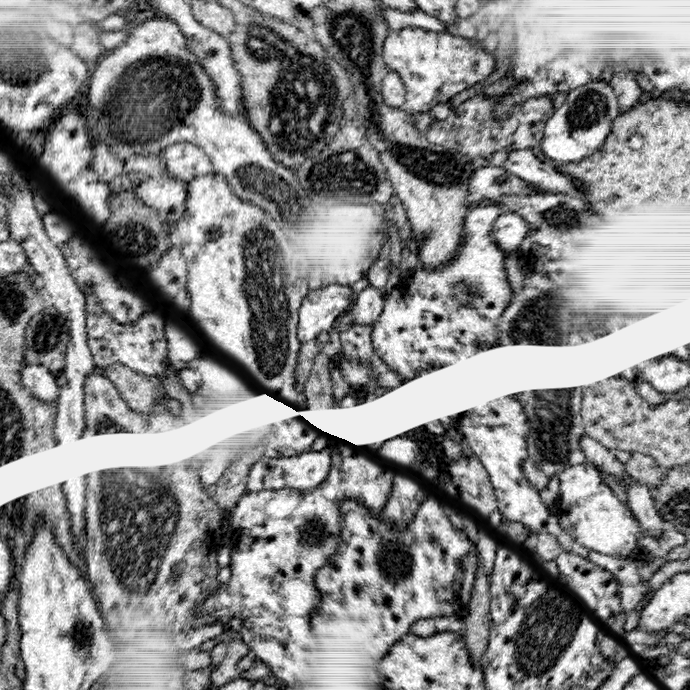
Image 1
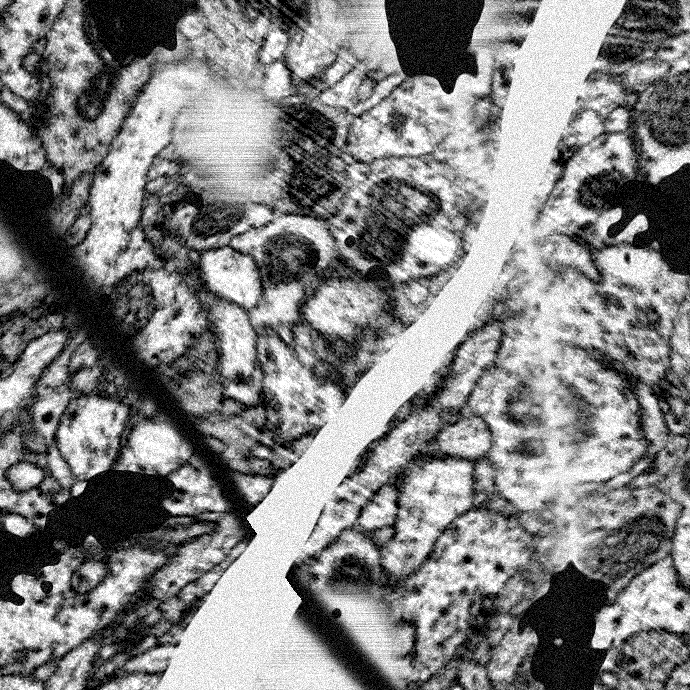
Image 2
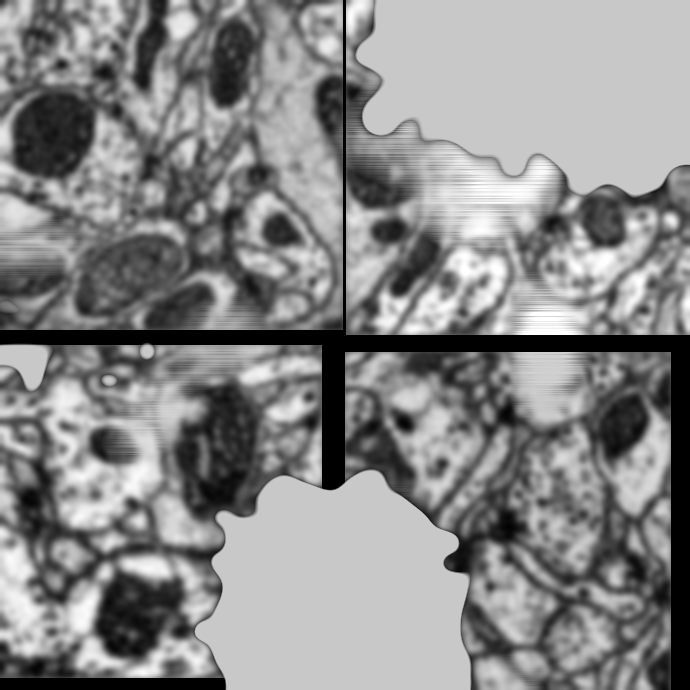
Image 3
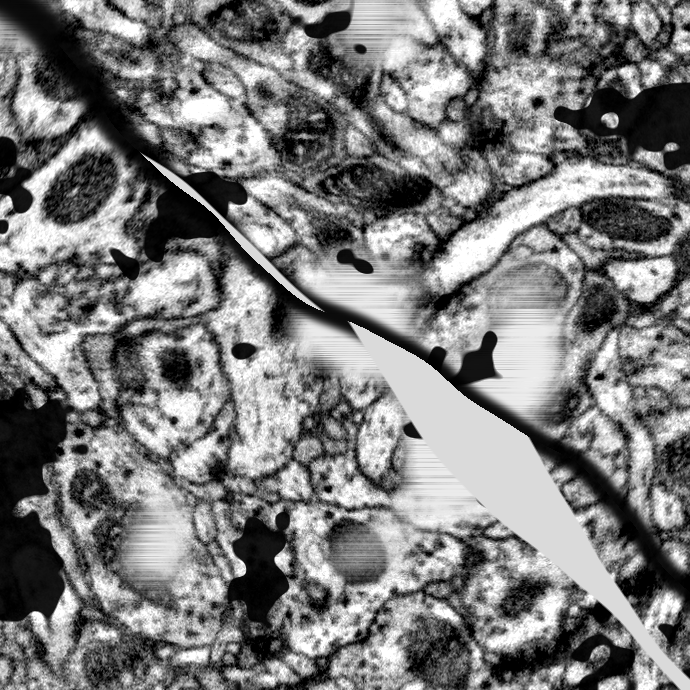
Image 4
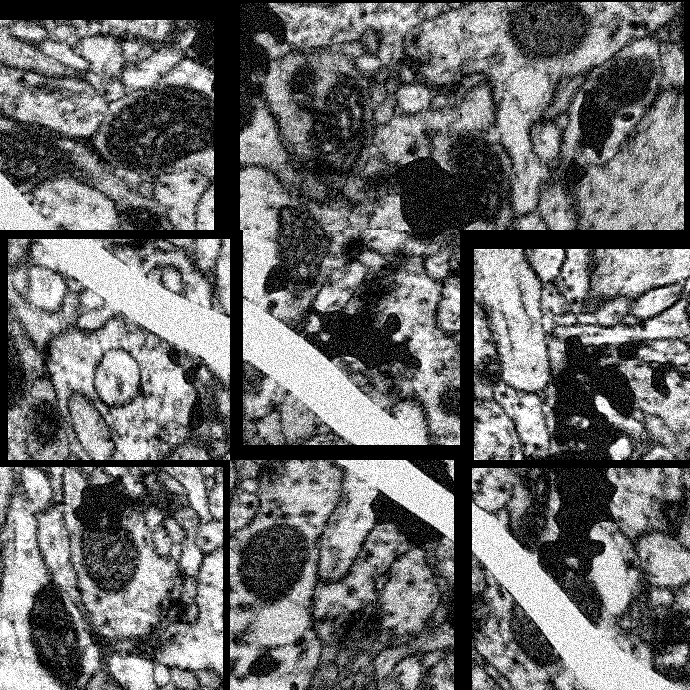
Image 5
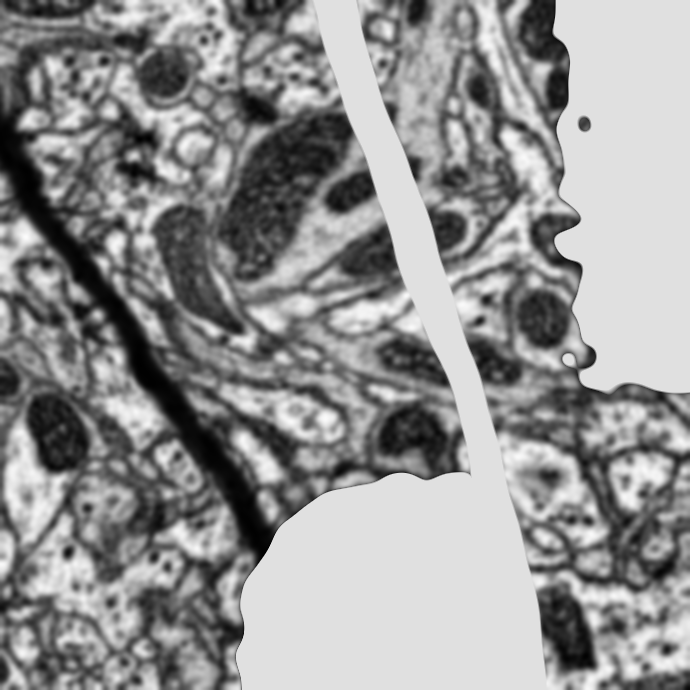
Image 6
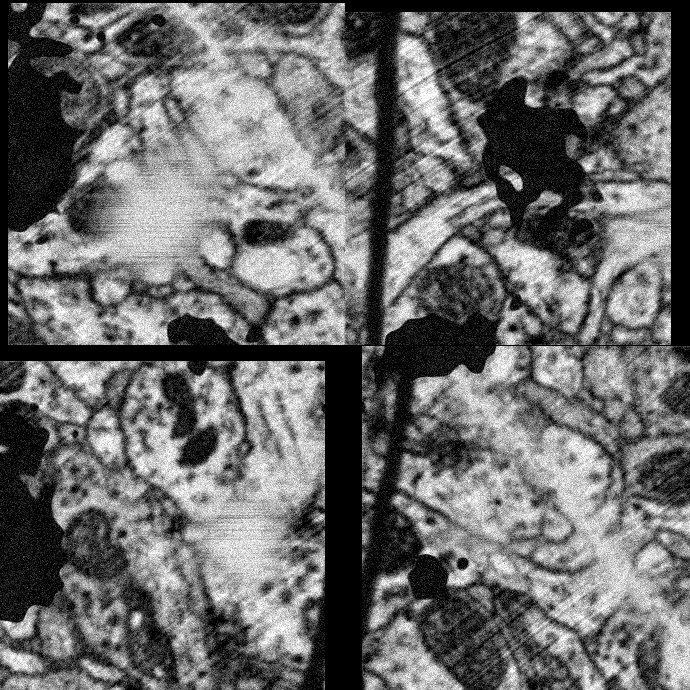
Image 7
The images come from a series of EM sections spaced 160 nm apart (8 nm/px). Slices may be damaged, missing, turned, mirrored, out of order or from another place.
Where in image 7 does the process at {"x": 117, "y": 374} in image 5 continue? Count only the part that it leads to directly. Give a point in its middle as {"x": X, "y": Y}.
{"x": 107, "y": 340}

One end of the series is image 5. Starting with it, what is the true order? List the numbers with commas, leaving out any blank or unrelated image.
5, 1, 4, 7, 2, 6, 3

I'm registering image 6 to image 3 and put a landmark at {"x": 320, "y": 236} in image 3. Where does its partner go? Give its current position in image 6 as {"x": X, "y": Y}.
{"x": 324, "y": 271}

